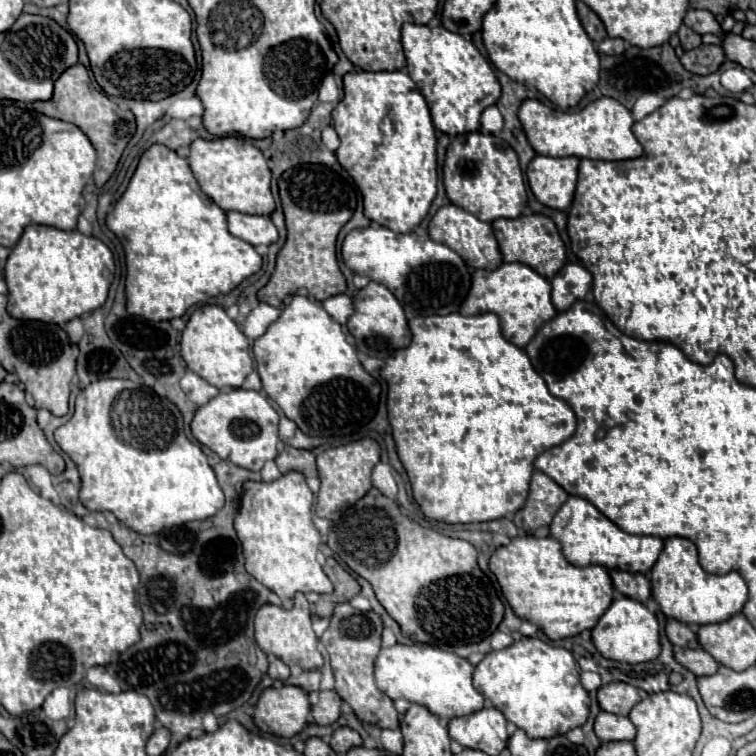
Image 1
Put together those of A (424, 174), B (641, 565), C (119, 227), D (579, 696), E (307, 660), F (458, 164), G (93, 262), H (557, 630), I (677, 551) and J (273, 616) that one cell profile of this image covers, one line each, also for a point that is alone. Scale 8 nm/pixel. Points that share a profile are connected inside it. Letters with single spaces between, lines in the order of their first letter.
A
B
C
D
E J
F
G
H
I

